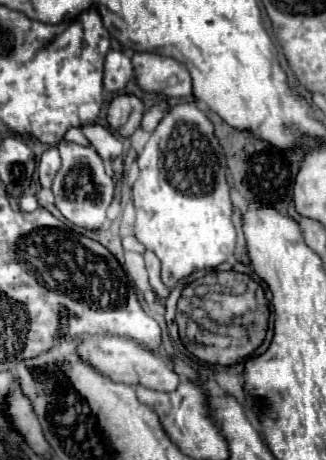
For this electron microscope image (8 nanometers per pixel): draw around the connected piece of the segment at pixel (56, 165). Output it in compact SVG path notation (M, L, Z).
M52 146L42 154L42 158L38 162L38 176L40 176L42 188L52 186L52 180L58 170L60 170L60 154L58 154L58 148Z

